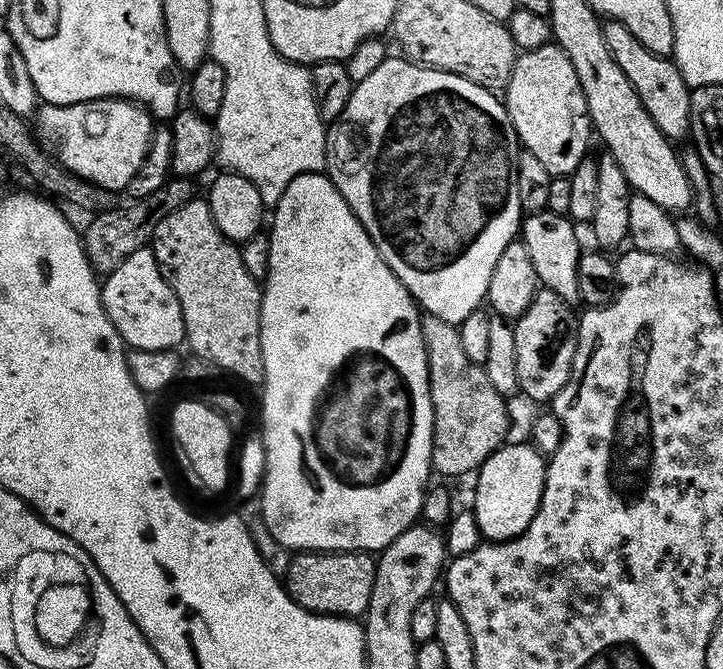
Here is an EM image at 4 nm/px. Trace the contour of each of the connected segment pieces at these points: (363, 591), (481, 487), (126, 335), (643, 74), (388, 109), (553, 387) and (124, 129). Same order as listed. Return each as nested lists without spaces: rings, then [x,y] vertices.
[[[301,552],[293,555],[290,566],[284,571],[282,583],[284,588],[290,594],[290,598],[294,602],[298,602],[298,606],[302,606],[311,612],[317,612],[323,616],[346,616],[349,618],[363,617],[370,606],[370,590],[374,590],[374,578],[376,577],[376,561],[377,557],[371,552]]]
[[[531,443],[503,446],[491,452],[475,473],[476,493],[472,496],[470,510],[478,518],[478,530],[485,541],[512,540],[521,536],[530,526],[540,508],[540,499],[546,478],[546,456]]]
[[[151,247],[134,250],[134,254],[130,254],[122,266],[118,266],[118,270],[107,273],[103,277],[100,293],[110,322],[114,322],[129,349],[153,352],[175,349],[180,346],[176,344],[185,343],[182,306],[178,306],[178,298],[174,290],[170,290]]]
[[[605,19],[602,27],[606,46],[609,48],[610,54],[614,54],[614,62],[618,62],[622,74],[626,74],[626,78],[630,78],[630,86],[634,86],[634,90],[638,90],[638,98],[642,98],[642,106],[646,106],[646,114],[650,114],[650,118],[654,118],[654,126],[658,126],[658,130],[662,130],[662,134],[673,142],[679,142],[683,136],[685,139],[690,132],[688,122],[690,89],[682,78],[675,59],[659,56],[646,50],[646,46],[642,46],[642,42],[638,42],[638,38],[634,38],[634,34],[630,34],[630,30],[626,30],[626,26],[622,26],[622,22]]]
[[[389,58],[384,60],[382,66],[378,66],[378,70],[374,70],[374,74],[370,74],[370,78],[366,78],[361,84],[355,85],[350,94],[350,102],[346,102],[346,110],[342,110],[342,114],[337,120],[331,121],[330,127],[326,132],[326,139],[328,141],[328,151],[326,152],[326,175],[334,182],[334,186],[342,194],[342,198],[346,198],[350,210],[362,222],[362,226],[370,234],[374,246],[380,251],[382,258],[390,266],[390,270],[406,286],[406,290],[416,300],[417,305],[419,305],[427,315],[437,316],[446,322],[459,326],[466,318],[466,314],[470,314],[475,308],[481,307],[481,305],[485,303],[488,287],[490,286],[490,274],[494,274],[494,266],[498,262],[498,257],[502,255],[502,250],[506,250],[508,243],[517,239],[522,223],[522,213],[520,211],[520,203],[518,202],[518,182],[514,175],[514,161],[518,153],[522,150],[522,145],[518,137],[516,137],[514,122],[510,122],[510,114],[506,110],[503,99],[501,99],[493,89],[478,86],[474,82],[470,82],[458,74],[450,74],[449,72],[438,70],[437,68],[427,68],[425,64],[416,64],[414,61],[407,58],[399,59],[400,60]]]
[[[537,287],[530,306],[514,321],[514,351],[518,366],[518,386],[523,395],[532,400],[550,402],[566,378],[570,378],[570,366],[574,362],[576,349],[577,313],[573,305],[568,304],[554,290]]]
[[[119,98],[87,100],[77,104],[44,104],[35,113],[35,120],[35,135],[57,164],[70,170],[75,176],[81,176],[96,187],[105,188],[114,194],[123,193],[127,189],[130,178],[134,178],[134,174],[138,174],[138,170],[143,166],[154,127],[154,117],[144,105],[134,100]]]

